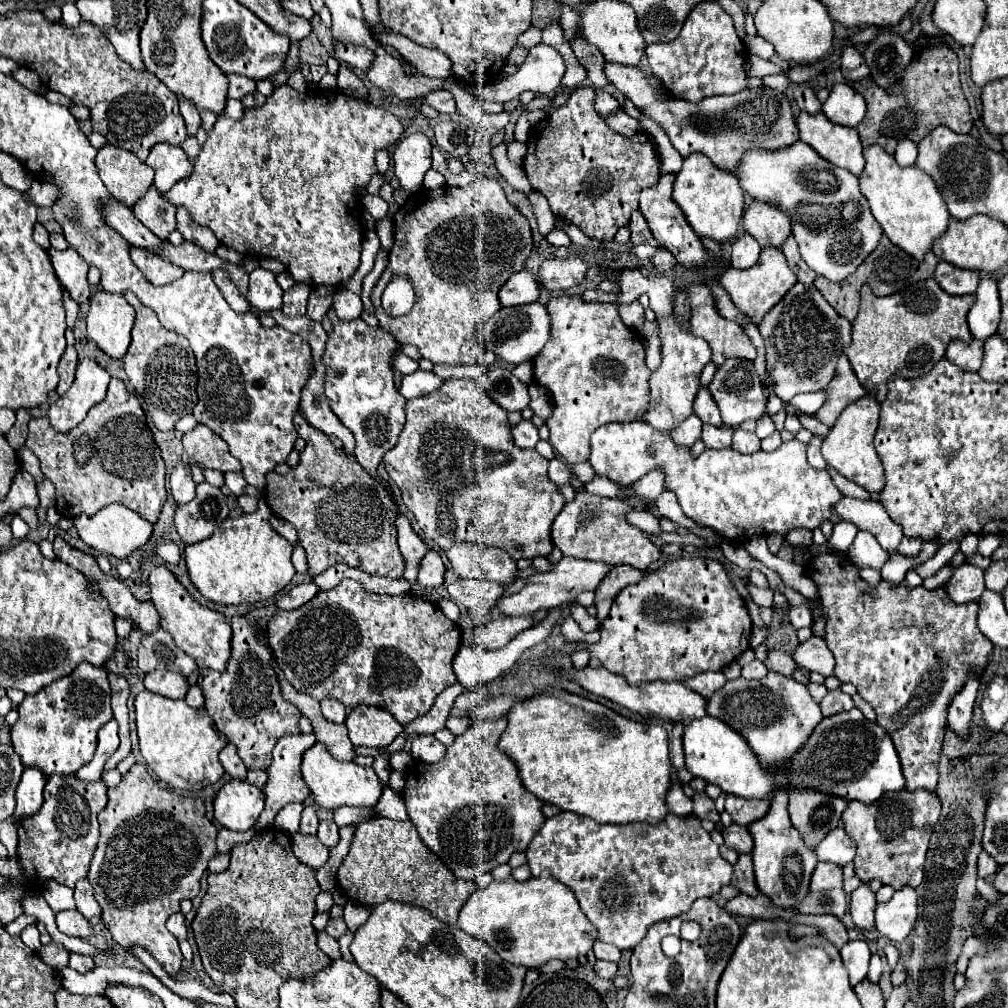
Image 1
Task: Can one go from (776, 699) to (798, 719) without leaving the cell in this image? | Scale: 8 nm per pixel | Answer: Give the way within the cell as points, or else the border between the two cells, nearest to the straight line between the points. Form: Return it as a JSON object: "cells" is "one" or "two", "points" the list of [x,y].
{"cells":"one","points":[[794,720]]}

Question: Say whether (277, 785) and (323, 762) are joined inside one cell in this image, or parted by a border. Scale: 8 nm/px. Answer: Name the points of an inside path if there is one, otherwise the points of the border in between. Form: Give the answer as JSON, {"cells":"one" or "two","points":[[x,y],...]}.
{"cells":"two","points":[[311,793],[310,788],[304,782],[301,765],[304,754],[317,741]]}

